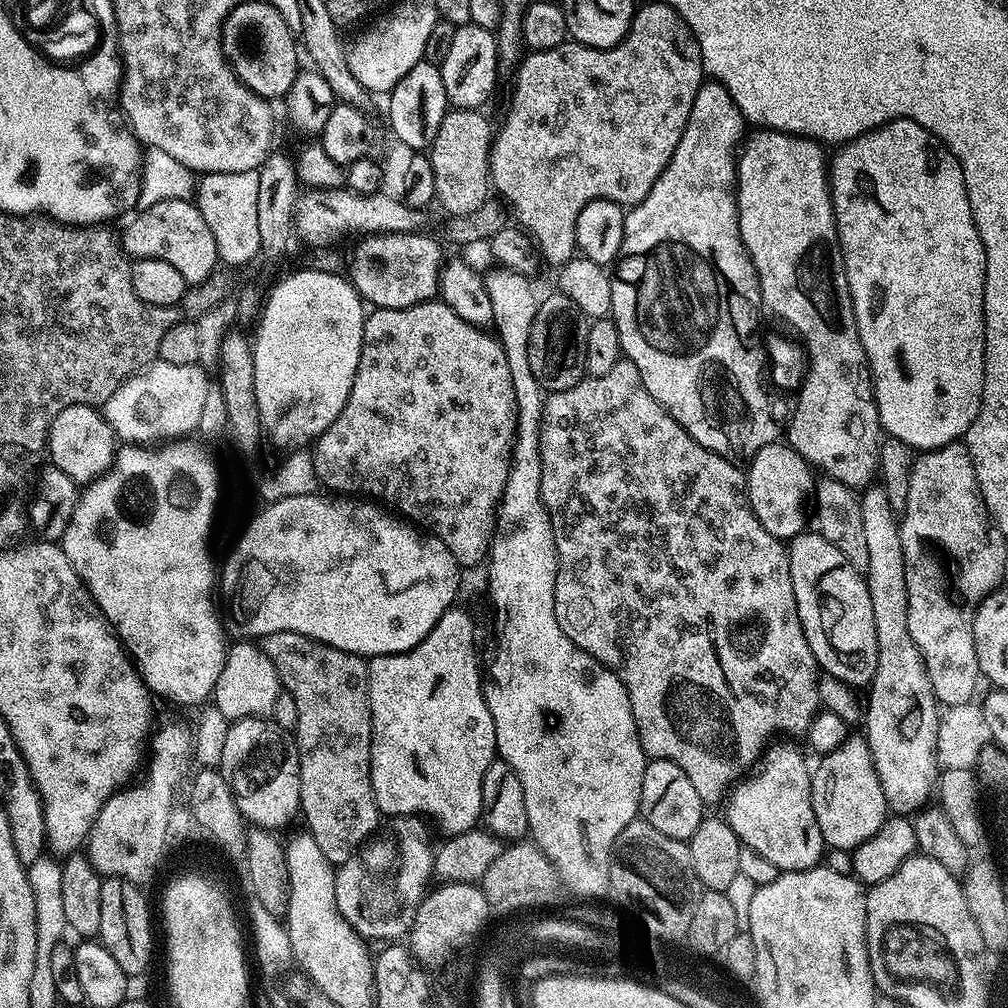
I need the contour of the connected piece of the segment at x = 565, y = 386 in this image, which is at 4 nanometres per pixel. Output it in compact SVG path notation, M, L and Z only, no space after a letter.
M558 290L553 296L539 301L536 317L530 330L530 370L534 370L534 378L538 378L545 393L570 390L580 380L585 379L585 362L587 356L587 334L589 330L589 317L584 316L570 302L570 298L563 296Z

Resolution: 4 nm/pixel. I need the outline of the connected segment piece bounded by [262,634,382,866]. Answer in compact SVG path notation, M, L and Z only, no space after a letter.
M291 634L280 636L265 636L262 640L262 647L269 656L273 657L276 662L276 668L280 671L280 687L283 691L290 694L290 698L294 698L294 706L298 706L298 722L294 729L294 739L296 749L300 755L300 812L302 820L306 823L306 830L314 838L314 842L318 842L318 847L322 849L322 854L326 854L326 858L333 866L339 866L347 862L352 856L356 855L357 849L364 841L377 831L381 826L382 813L378 802L374 798L374 786L370 778L370 770L372 763L370 762L370 754L372 753L372 719L370 718L370 702L368 701L368 660L362 656L355 656L346 650L338 650L334 646L326 646L317 640L311 640L305 636L294 636Z

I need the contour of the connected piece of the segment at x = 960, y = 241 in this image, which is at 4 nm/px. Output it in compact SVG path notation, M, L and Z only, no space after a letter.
M892 120L889 124L884 124L880 128L875 128L872 132L867 132L858 138L854 138L849 144L843 145L837 152L840 153L838 153L837 156L833 155L830 160L832 209L834 210L834 218L836 219L840 249L844 255L846 278L850 286L854 314L858 322L858 334L862 338L862 346L866 350L866 358L868 359L868 368L872 372L872 387L876 394L876 409L880 415L881 429L883 429L888 436L893 436L902 442L906 442L913 450L941 448L947 444L957 443L957 441L963 437L964 433L968 431L968 427L976 421L976 416L980 412L982 394L984 393L984 287L986 286L986 250L982 246L982 238L974 226L974 214L970 210L970 198L966 190L962 166L958 162L958 158L954 158L954 154L941 140L933 136L932 133L927 132L922 126L918 126L918 122L914 122L913 120Z

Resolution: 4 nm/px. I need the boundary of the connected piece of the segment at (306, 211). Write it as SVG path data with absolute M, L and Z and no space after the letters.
M347 187L308 190L297 199L295 223L304 231L304 244L308 246L332 246L339 236L350 232L375 234L378 232L420 232L428 220L428 212L422 208L406 206L403 199L387 196L381 190L369 196L358 196Z

